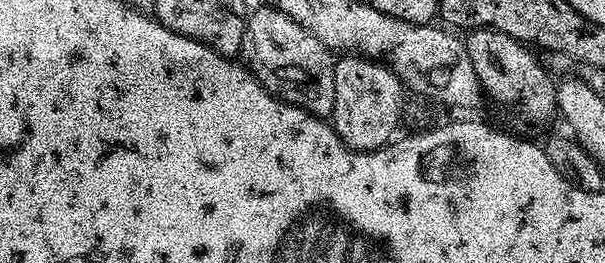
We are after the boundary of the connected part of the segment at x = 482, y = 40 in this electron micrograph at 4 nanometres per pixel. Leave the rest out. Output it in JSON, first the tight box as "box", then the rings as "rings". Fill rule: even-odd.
{"box":[464,28,556,122],"rings":[[[477,28],[464,38],[464,47],[468,53],[470,64],[474,64],[474,76],[478,76],[478,84],[485,95],[488,94],[500,106],[513,106],[520,114],[533,118],[536,122],[548,122],[556,109],[556,82],[553,75],[546,69],[539,57],[535,58],[533,51],[514,36],[506,36],[506,32]]]}

